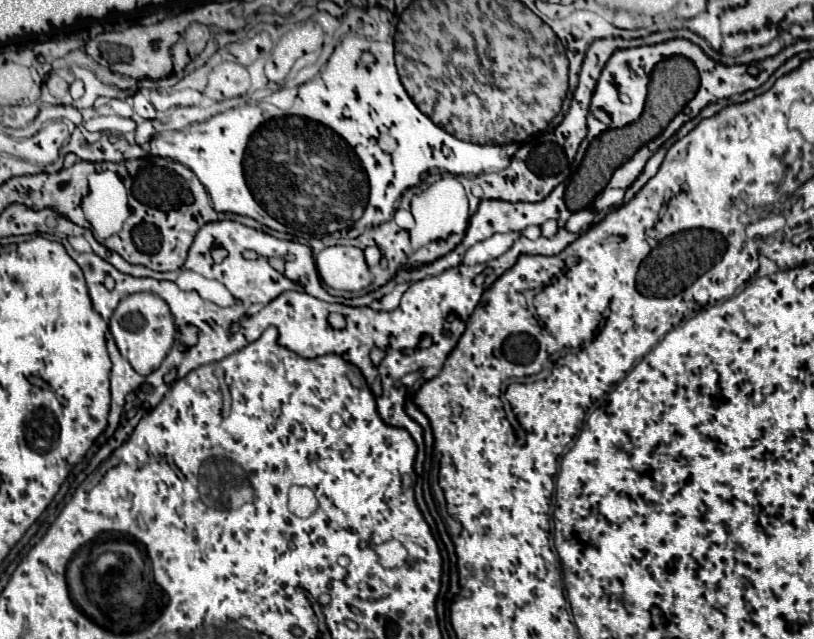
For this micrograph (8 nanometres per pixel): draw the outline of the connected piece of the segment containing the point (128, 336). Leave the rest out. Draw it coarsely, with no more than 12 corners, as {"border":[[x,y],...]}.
{"border":[[152,292],[122,298],[110,318],[120,354],[142,376],[176,336]]}

